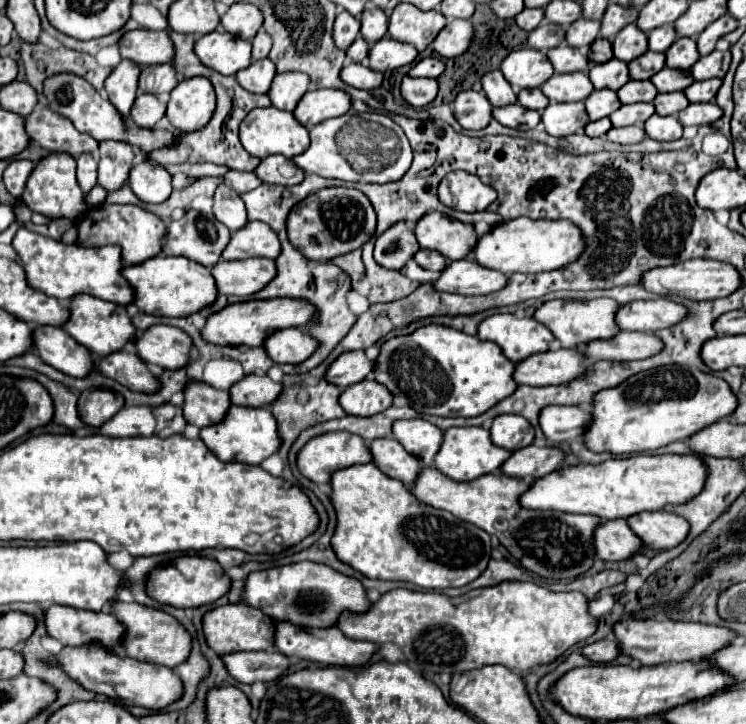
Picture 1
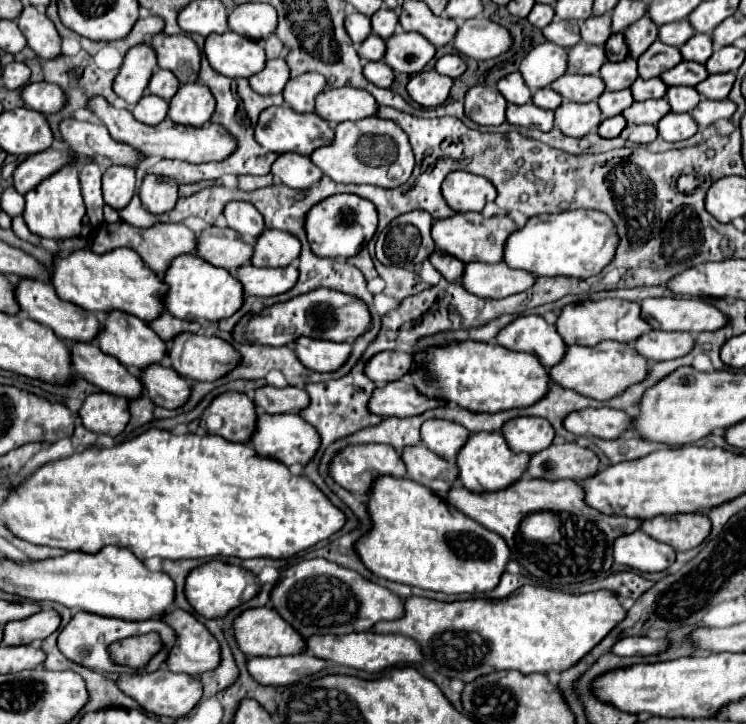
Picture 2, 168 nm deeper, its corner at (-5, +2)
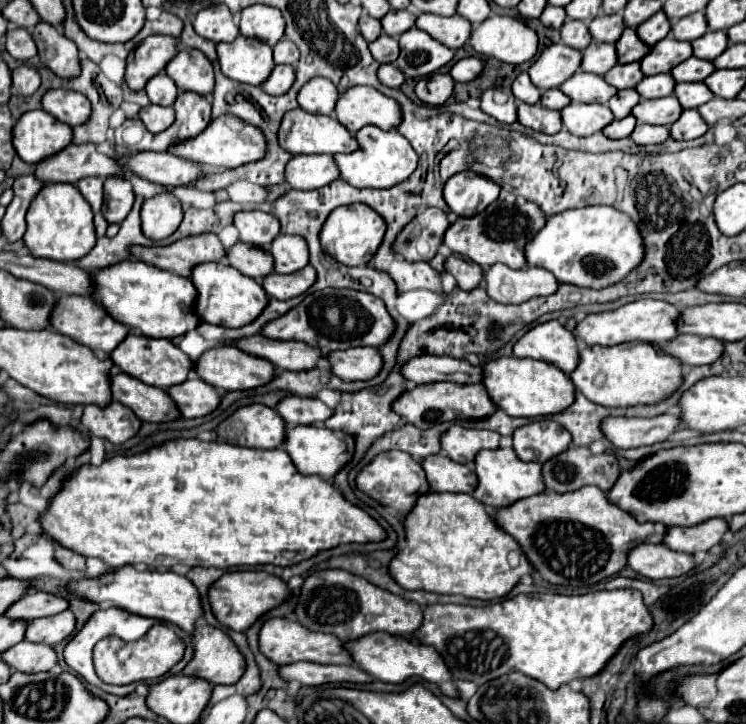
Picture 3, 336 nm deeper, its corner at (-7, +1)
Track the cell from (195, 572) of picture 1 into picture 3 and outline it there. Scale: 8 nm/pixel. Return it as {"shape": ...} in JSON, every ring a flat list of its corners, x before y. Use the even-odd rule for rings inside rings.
{"shape":[[231,571,209,585,209,605,217,621,233,631,245,631,259,615,283,603,289,595,287,585,265,571]]}

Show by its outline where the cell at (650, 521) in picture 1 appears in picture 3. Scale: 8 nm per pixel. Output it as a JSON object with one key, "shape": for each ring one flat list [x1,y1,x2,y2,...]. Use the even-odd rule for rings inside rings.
{"shape":[[709,519,695,527,667,527,663,543,673,551,695,553,717,545,727,531,725,519]]}

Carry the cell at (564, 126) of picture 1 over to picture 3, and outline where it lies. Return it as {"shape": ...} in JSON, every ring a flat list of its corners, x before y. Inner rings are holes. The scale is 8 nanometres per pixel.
{"shape":[[571,101,561,111,561,119,563,119,563,125,567,127,567,131,571,135,587,137,587,135,601,131,615,117,613,117,613,113,609,111,607,105,599,105,599,103,587,105,587,103,573,103]]}

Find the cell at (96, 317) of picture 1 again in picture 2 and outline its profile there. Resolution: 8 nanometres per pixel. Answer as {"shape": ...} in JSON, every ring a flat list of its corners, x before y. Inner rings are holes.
{"shape":[[125,312,107,314,107,320,103,322,103,330,97,342,105,354,115,356,125,368,143,370,151,364,161,364,161,360,167,356,167,344,143,320,137,320,135,316,127,316]]}

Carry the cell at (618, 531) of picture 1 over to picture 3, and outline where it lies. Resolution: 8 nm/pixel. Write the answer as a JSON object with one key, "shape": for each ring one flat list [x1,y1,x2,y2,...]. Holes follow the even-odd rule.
{"shape":[[639,543,629,551,627,565,647,579,665,579,685,575,695,567,695,561,689,553,671,551,663,543]]}

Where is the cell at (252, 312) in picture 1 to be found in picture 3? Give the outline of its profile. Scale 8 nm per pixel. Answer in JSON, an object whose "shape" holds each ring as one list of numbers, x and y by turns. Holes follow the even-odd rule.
{"shape":[[323,289,309,293,297,307,285,315,269,321,265,325,271,339,281,341,305,341,307,345,319,347,323,351,337,351,349,347,383,345,395,329,391,315,385,309,385,303,365,291,355,289]]}

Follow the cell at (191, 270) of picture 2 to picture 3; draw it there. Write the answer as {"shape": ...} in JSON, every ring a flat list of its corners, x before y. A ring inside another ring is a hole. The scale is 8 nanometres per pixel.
{"shape":[[223,261,201,263,195,265,191,271,191,281,197,289,197,297,193,303,193,313,201,317,201,321,221,327,243,327,251,323,261,309,267,305,267,295,255,279,245,277,237,269,229,267]]}

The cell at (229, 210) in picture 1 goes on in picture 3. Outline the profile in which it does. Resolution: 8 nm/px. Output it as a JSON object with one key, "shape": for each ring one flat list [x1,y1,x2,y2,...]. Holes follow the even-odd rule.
{"shape":[[239,211,235,213,235,227,239,229,239,239,267,249,273,237,279,235,279,221,263,211]]}

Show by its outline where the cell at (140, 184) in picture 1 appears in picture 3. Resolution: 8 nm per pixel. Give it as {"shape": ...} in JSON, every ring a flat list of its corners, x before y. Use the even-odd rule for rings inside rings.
{"shape":[[159,193,151,199,145,199,141,207,141,225,143,233,149,239,165,239,169,237,183,217,183,205,173,193]]}

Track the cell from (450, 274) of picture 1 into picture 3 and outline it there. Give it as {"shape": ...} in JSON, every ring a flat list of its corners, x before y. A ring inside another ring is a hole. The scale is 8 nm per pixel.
{"shape":[[495,263,483,271,483,279,487,295,497,303,523,303,557,291,557,279,541,267,511,269]]}

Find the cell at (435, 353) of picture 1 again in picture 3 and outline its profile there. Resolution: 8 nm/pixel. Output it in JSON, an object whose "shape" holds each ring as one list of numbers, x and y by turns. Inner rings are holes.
{"shape":[[497,357,487,359,483,365,483,379,491,401,503,409,511,417,537,417,537,415,553,415,565,409,565,405,573,403,575,387,571,379,561,373,561,369,537,361,537,359,519,359,519,357]]}

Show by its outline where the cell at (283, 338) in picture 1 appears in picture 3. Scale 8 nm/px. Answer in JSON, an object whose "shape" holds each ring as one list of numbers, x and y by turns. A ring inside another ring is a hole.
{"shape":[[355,347,345,351,329,351,325,361,331,365,333,375,345,381,367,381,381,369,381,355,375,347]]}

